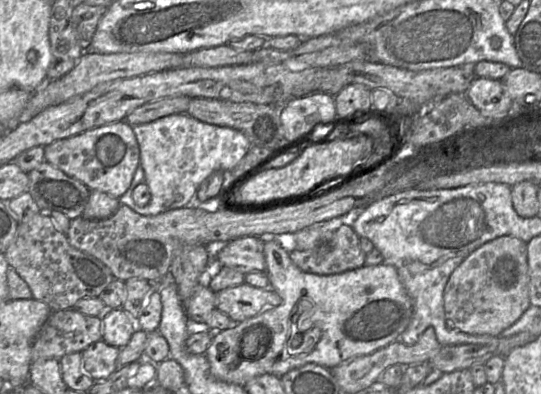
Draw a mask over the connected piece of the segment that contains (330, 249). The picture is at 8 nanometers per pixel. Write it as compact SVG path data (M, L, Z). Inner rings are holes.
M341 224L327 243L309 250L292 250L289 256L299 269L317 275L332 275L354 270L364 266L366 259L366 253L360 247L360 237L348 224Z

